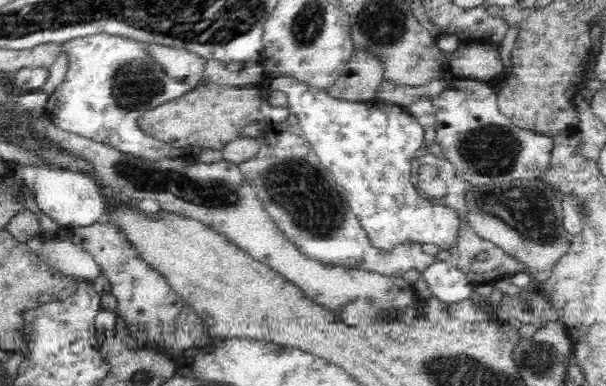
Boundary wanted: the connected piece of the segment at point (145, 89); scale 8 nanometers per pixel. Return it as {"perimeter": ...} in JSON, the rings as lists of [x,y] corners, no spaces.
{"perimeter":[[[95,34],[66,42],[61,45],[61,51],[70,53],[70,64],[62,84],[59,84],[48,97],[44,113],[51,122],[54,122],[61,130],[102,144],[110,144],[111,147],[132,155],[152,160],[169,156],[172,146],[147,137],[138,129],[138,118],[144,112],[157,108],[158,105],[180,99],[181,96],[192,92],[194,85],[184,84],[167,75],[165,70],[151,59],[148,47],[144,47],[140,41],[128,40],[120,36]]]}

